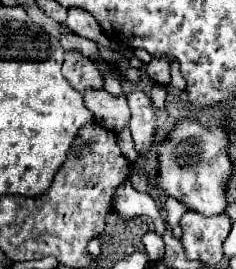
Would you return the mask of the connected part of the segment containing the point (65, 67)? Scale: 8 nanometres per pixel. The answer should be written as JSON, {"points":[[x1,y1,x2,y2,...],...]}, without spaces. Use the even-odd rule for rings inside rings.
{"points":[[64,51,64,63,62,63,62,75,72,83,72,87,80,93,86,89,100,89,102,77,98,73,98,67,94,61,84,57,80,51]]}

